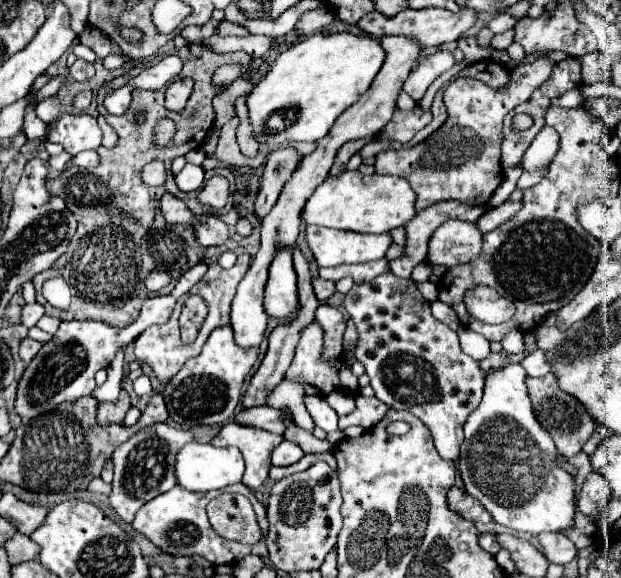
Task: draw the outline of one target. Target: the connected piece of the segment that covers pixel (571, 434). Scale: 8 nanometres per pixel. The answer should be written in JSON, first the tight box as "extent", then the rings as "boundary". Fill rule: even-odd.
{"extent":[526,374,598,458],"boundary":[[[546,374],[544,378],[528,378],[526,386],[528,386],[528,396],[532,400],[532,406],[534,406],[534,414],[538,422],[542,424],[542,428],[546,428],[548,434],[554,438],[558,452],[564,458],[578,454],[582,446],[586,444],[586,440],[596,430],[598,426],[596,418],[592,418],[592,414],[588,414],[588,410],[584,410],[584,406],[580,406],[580,402],[576,402],[572,394],[568,396],[564,394],[564,390],[560,390],[554,374]]]}

